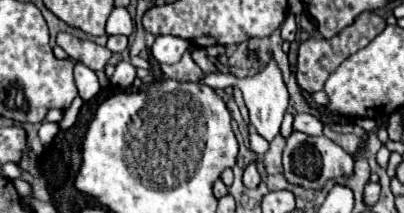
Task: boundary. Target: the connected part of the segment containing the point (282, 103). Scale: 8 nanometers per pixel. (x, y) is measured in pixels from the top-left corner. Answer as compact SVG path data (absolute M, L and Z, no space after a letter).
M270 60L258 74L254 74L250 78L239 79L232 74L208 74L208 76L200 78L200 84L208 84L212 88L220 89L229 86L240 88L244 94L244 102L250 110L250 124L256 126L258 134L270 142L280 132L280 122L282 122L282 116L288 108L288 90L286 90L286 84L282 80L282 72L280 72L276 60Z

